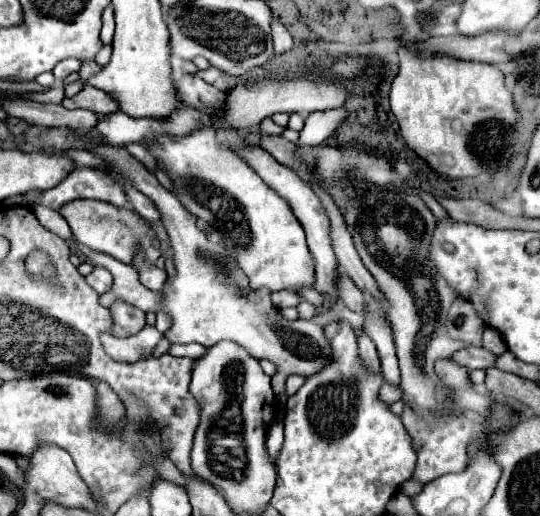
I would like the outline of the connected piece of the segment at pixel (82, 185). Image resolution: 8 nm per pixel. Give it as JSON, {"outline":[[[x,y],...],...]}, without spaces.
{"outline":[[[75,168],[55,188],[45,190],[39,198],[39,204],[57,210],[69,200],[77,200],[77,198],[93,198],[93,200],[115,204],[117,208],[131,210],[127,196],[123,192],[123,184],[97,168]]]}

